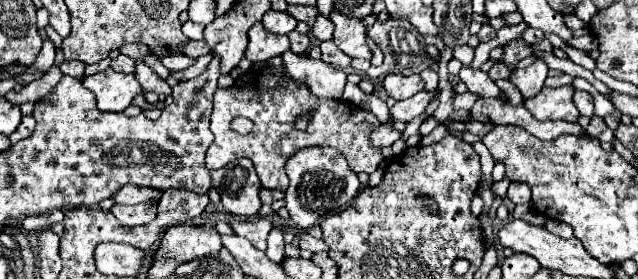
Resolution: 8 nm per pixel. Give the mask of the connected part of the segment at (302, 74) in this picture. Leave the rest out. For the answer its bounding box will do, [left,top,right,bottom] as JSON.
[281,50,347,100]

